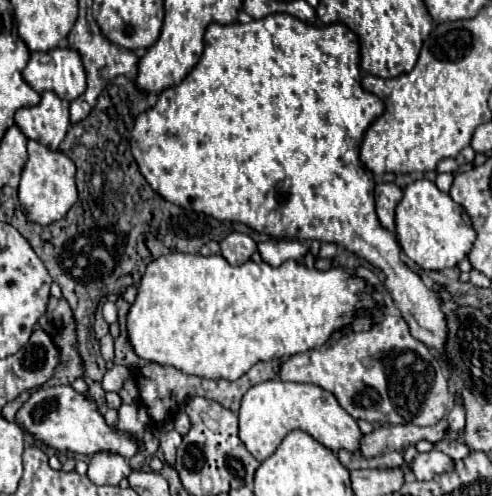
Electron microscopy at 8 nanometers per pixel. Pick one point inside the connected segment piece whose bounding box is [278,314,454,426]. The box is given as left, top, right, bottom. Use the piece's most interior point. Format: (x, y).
(385, 375)

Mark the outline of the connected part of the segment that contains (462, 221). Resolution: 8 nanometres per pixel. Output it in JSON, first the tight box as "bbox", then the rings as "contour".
{"bbox":[394,180,476,270],"contour":[[[416,180],[406,186],[404,198],[396,206],[394,222],[402,252],[422,270],[446,270],[458,266],[458,262],[468,256],[476,238],[466,212],[430,180]]]}

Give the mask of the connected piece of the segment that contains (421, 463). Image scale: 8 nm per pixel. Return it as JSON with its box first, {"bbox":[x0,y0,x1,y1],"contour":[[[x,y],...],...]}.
{"bbox":[410,450,454,480],"contour":[[[430,450],[426,454],[418,454],[414,458],[414,462],[410,464],[410,472],[418,480],[432,480],[434,476],[438,476],[442,472],[450,472],[450,468],[454,468],[454,458],[450,458],[448,454],[444,454],[440,450]]]}

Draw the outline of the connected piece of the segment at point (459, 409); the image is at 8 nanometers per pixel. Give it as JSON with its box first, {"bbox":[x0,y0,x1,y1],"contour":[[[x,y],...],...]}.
{"bbox":[448,402,466,432],"contour":[[[456,402],[456,404],[454,404],[454,410],[452,410],[452,412],[450,412],[450,416],[448,416],[450,430],[452,430],[452,432],[462,432],[462,430],[464,430],[464,420],[466,420],[464,406]]]}

